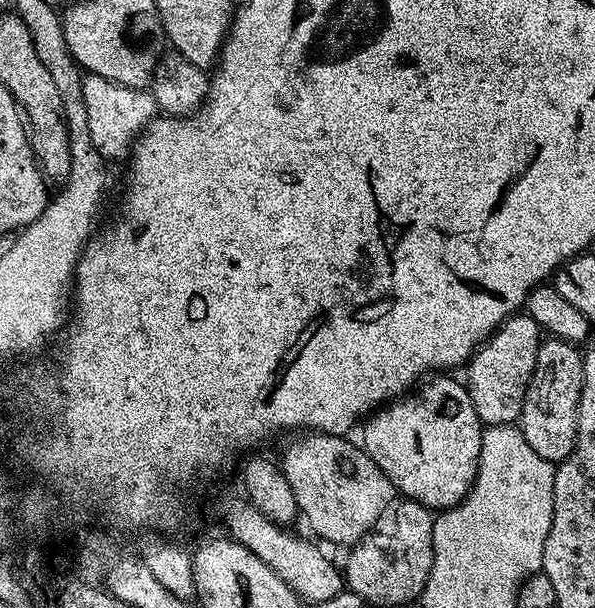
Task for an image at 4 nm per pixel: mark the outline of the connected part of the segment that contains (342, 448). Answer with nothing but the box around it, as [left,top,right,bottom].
[279,433,394,545]

